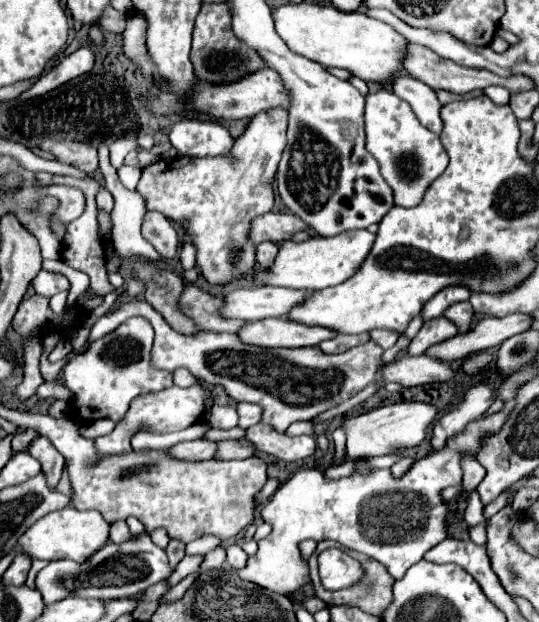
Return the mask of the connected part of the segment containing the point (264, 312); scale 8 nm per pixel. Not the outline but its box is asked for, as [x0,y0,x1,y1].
[222,286,310,320]

